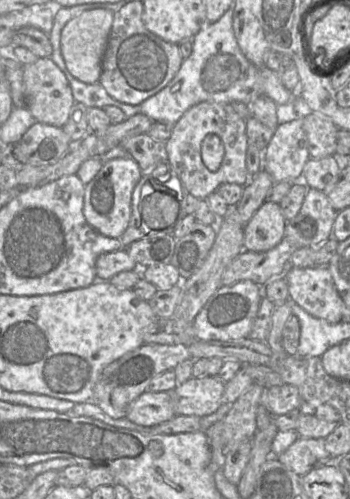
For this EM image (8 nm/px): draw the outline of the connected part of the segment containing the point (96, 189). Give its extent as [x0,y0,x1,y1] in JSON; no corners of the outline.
[83,158,141,239]

